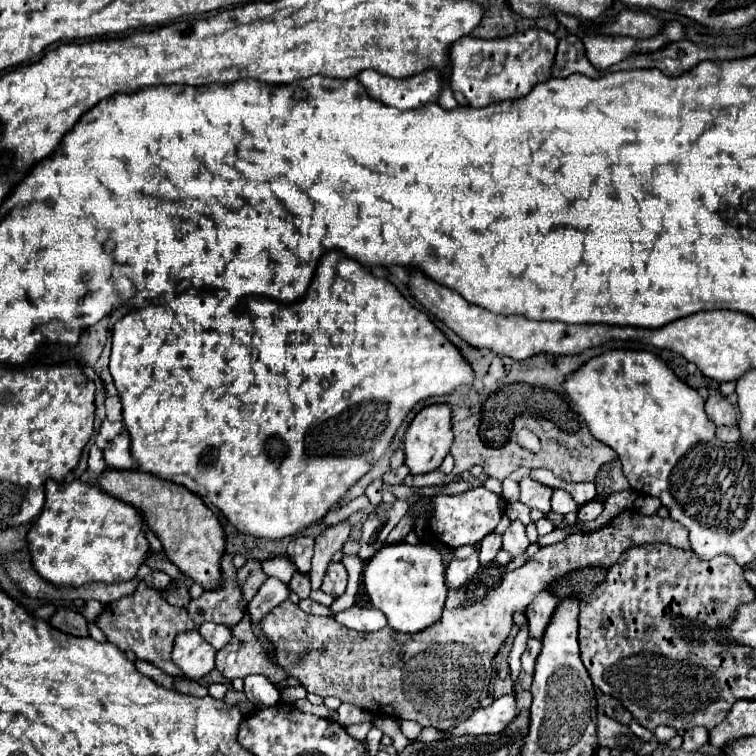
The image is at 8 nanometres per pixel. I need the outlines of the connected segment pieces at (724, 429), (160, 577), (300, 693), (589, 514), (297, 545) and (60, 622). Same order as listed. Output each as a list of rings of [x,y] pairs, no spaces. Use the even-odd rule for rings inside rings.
[[[720,426],[716,428],[716,438],[722,442],[738,442],[740,440],[740,432],[736,426]]]
[[[152,570],[152,584],[156,590],[164,590],[168,582],[172,582],[172,578],[164,570]]]
[[[288,686],[286,694],[284,694],[284,690],[280,690],[280,702],[290,702],[294,698],[306,698],[306,694],[308,692],[302,686]]]
[[[592,500],[578,510],[578,520],[594,520],[602,514],[602,510],[604,510],[604,502],[602,500]]]
[[[298,536],[288,544],[288,558],[294,562],[298,572],[308,574],[310,572],[310,560],[314,554],[314,538]]]
[[[58,608],[58,612],[50,618],[50,624],[72,636],[90,636],[88,622],[84,620],[84,616],[70,608]]]

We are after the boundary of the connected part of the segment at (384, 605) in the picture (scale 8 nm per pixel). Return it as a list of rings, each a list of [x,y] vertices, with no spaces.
[[[388,544],[366,562],[364,586],[372,604],[384,612],[388,626],[396,632],[416,634],[440,620],[448,588],[444,584],[444,562],[436,548],[428,544]]]

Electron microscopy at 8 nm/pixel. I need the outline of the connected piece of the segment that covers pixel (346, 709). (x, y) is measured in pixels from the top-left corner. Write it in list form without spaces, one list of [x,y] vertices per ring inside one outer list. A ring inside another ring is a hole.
[[[340,704],[338,708],[338,722],[346,728],[350,724],[358,724],[358,722],[370,722],[372,714],[368,710],[360,710],[352,704]]]

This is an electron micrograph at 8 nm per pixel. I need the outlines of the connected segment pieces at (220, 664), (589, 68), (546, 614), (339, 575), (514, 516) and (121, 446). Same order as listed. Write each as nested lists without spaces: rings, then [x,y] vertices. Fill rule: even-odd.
[[[248,614],[232,628],[232,640],[216,652],[216,670],[228,680],[262,674],[272,684],[280,684],[288,678],[286,672],[268,658],[256,640]]]
[[[568,34],[558,42],[556,60],[552,66],[554,78],[566,78],[568,74],[586,74],[590,78],[600,78],[602,72],[598,72],[584,54],[584,44],[578,36]]]
[[[542,592],[536,596],[536,600],[532,600],[532,604],[526,610],[530,636],[536,636],[538,640],[542,640],[554,612],[556,612],[556,606],[558,606],[558,598],[552,596],[550,592]]]
[[[330,564],[322,582],[322,590],[330,596],[340,596],[346,590],[346,582],[348,582],[348,572],[344,564]]]
[[[514,502],[514,504],[508,504],[506,506],[506,516],[510,518],[510,520],[520,520],[522,524],[530,524],[532,520],[530,520],[530,510],[522,504],[522,502]]]
[[[126,432],[118,434],[104,450],[106,466],[112,470],[130,470],[134,468],[134,460],[130,458],[130,438]]]

